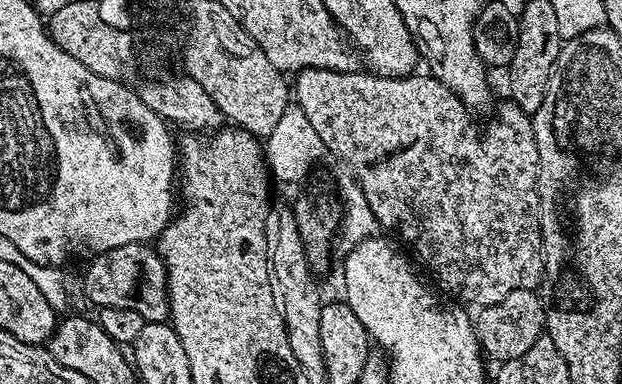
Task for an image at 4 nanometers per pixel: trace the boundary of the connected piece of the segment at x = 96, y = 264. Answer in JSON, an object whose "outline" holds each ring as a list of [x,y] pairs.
{"outline":[[[145,242],[120,245],[89,260],[90,268],[86,271],[86,295],[94,302],[95,308],[133,309],[148,323],[167,322],[170,313],[168,273],[159,252],[153,246],[146,246]]]}

